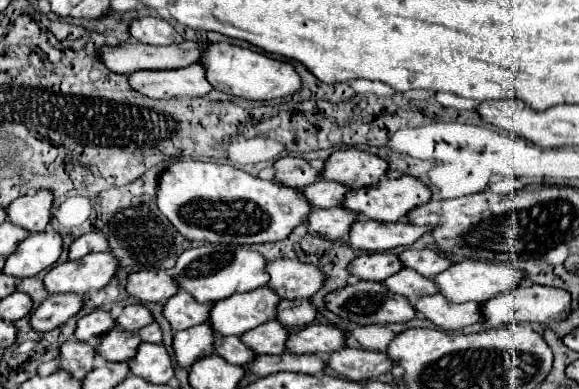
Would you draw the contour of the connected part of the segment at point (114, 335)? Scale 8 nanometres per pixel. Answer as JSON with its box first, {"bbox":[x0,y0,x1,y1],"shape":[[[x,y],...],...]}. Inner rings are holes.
{"bbox":[96,328,140,362],"shape":[[[114,328],[100,336],[96,354],[106,362],[126,362],[136,356],[138,344],[140,338],[134,332],[120,332],[120,328]]]}

